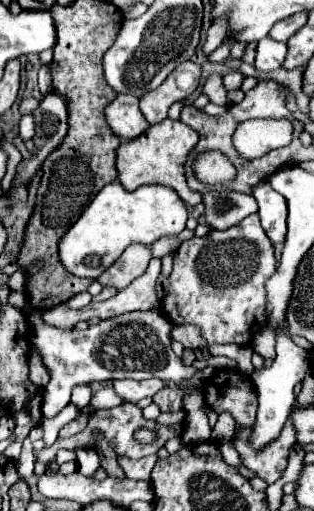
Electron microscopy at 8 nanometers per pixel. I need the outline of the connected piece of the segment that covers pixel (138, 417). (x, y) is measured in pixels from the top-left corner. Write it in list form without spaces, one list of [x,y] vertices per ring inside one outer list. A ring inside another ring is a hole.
[[[122,403],[122,405],[118,405],[118,407],[112,407],[112,409],[102,409],[102,411],[94,411],[92,415],[90,415],[90,421],[88,421],[88,427],[82,431],[82,433],[78,433],[78,435],[74,435],[74,437],[70,437],[70,439],[62,439],[62,441],[56,441],[52,447],[46,447],[44,451],[40,451],[38,453],[38,461],[42,461],[42,463],[50,463],[50,461],[54,461],[54,457],[56,457],[56,451],[58,449],[70,449],[70,451],[74,451],[78,445],[80,447],[92,447],[92,433],[94,433],[94,429],[100,429],[104,435],[106,435],[106,439],[110,441],[110,445],[114,447],[114,451],[116,453],[120,453],[120,455],[126,455],[126,457],[130,457],[130,459],[142,459],[144,455],[152,455],[152,453],[156,453],[160,447],[164,447],[164,443],[172,437],[172,433],[170,433],[170,427],[166,427],[166,425],[156,425],[154,421],[146,421],[144,417],[142,417],[142,411],[134,405],[134,403]],[[138,429],[150,429],[150,431],[156,431],[156,439],[152,441],[152,443],[140,443],[140,441],[136,441],[134,439],[134,431],[138,431]]]

